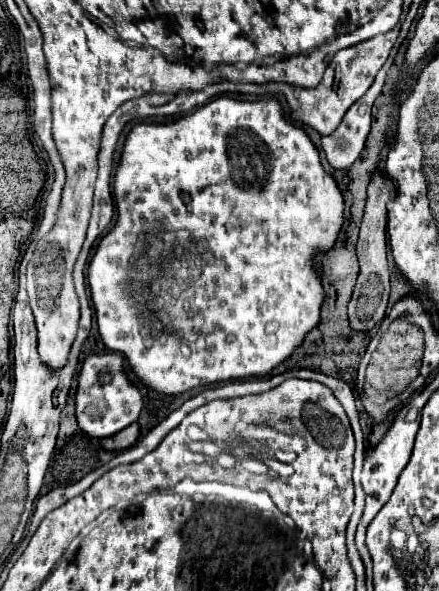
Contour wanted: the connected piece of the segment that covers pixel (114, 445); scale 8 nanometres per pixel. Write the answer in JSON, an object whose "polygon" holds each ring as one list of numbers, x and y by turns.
{"polygon":[[134,422,132,426,120,430,120,434,114,434,112,438,102,438,102,440,100,440,100,446,102,446,104,450,110,450,110,452,126,450,126,448,130,448,130,446,136,442,138,430,140,430,140,428,138,428,138,424]]}

